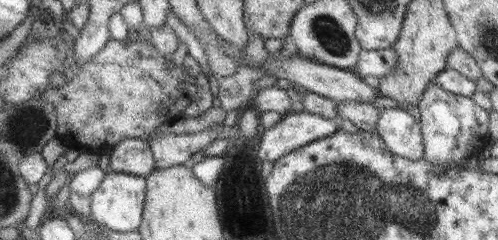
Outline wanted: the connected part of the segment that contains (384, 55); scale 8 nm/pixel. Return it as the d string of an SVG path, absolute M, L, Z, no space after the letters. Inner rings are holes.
M390 47L381 50L361 50L353 68L350 70L361 78L376 76L380 79L386 73L394 70L395 56L396 53Z

